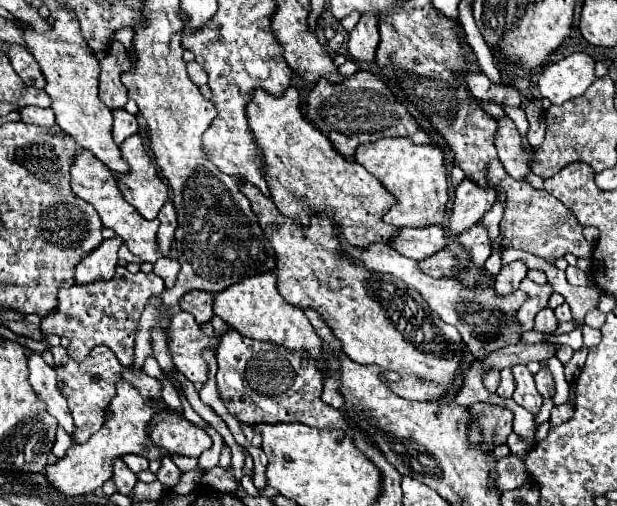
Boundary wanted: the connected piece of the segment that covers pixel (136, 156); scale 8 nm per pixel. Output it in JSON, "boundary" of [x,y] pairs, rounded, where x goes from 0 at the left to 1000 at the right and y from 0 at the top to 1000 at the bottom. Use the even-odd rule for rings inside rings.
{"boundary":[[[214,267],[214,275],[198,283],[198,310],[211,326],[211,346],[191,354],[201,393],[214,401],[233,433],[253,433],[272,393],[272,370],[256,350],[253,326],[237,302],[227,267]]]}

